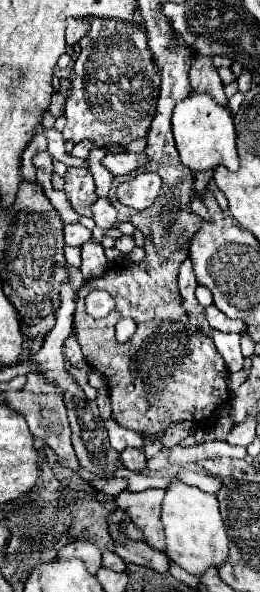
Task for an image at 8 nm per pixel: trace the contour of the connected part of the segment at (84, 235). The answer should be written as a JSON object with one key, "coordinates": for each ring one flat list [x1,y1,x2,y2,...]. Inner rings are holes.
{"coordinates":[[80,223,64,225,64,241,66,241,68,247,80,247,90,237,92,237,92,233,84,225,80,225]]}

